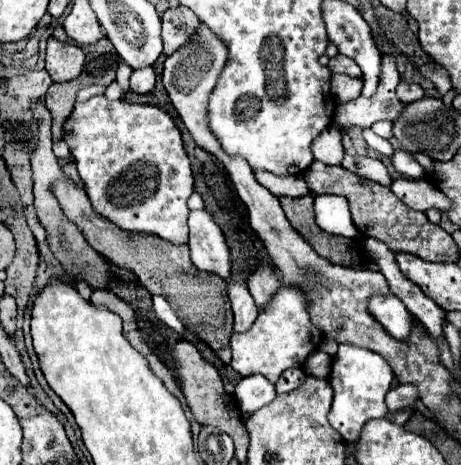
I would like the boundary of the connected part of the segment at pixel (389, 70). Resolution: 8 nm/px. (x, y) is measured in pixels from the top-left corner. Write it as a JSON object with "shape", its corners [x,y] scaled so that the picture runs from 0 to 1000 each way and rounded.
{"shape":[[[829,118],[820,196],[807,209],[772,209],[764,217],[738,222],[725,260],[738,265],[742,277],[807,273],[807,265],[829,256],[855,260],[876,234],[876,222],[868,222],[855,200],[863,178],[868,161],[859,148],[859,127],[850,118]]]}

